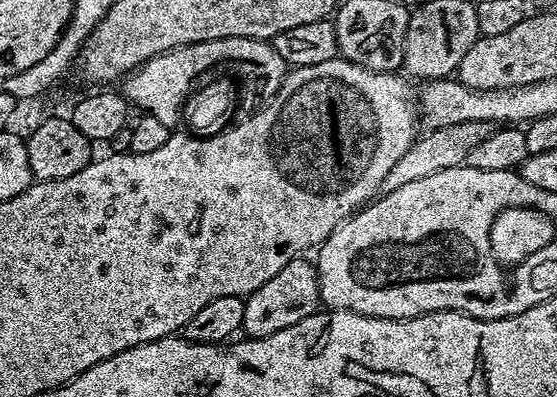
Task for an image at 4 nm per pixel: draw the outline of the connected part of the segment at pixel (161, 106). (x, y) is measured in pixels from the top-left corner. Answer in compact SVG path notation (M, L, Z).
M240 36L217 38L177 46L173 50L149 58L149 62L145 62L126 77L125 95L134 107L136 104L140 108L140 113L158 118L159 121L165 122L167 128L174 129L178 120L180 123L183 105L191 97L191 93L220 70L234 77L244 93L252 92L255 96L270 98L287 77L289 68L283 63L281 54L277 54L274 43Z

